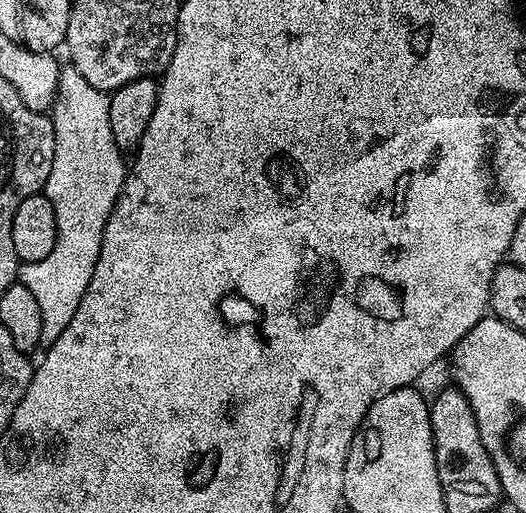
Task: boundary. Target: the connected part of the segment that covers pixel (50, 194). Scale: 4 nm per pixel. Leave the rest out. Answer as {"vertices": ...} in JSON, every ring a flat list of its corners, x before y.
{"vertices":[[66,63,59,68,58,93,54,97,52,110,56,151,52,155,52,171,48,171,44,190,44,196,52,203,56,219,56,243,48,259,28,261,18,266,18,281,28,287,28,291,32,291,36,304,40,306,40,339,46,347,60,339,64,327,72,323,72,315,76,315,76,307,80,307,80,299,84,299,84,291,88,291,88,283,100,255,104,227,126,182,128,161,122,158,125,156,123,150,116,147,116,139,112,139,112,123,108,123,109,106,109,96,92,87,92,83,88,83,88,79,84,79,84,75,80,75,74,65]]}

